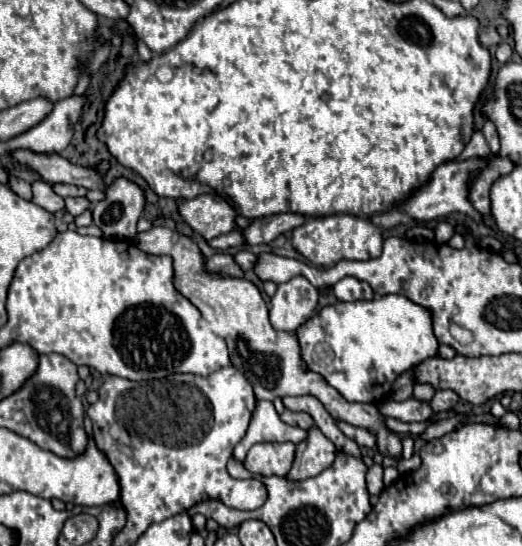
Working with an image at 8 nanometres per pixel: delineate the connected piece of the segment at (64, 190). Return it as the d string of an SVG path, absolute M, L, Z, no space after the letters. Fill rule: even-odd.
M63 183L53 185L53 189L55 189L55 193L61 195L61 197L83 197L83 195L87 193L87 189L83 189L83 187L77 187L77 185L63 185Z

